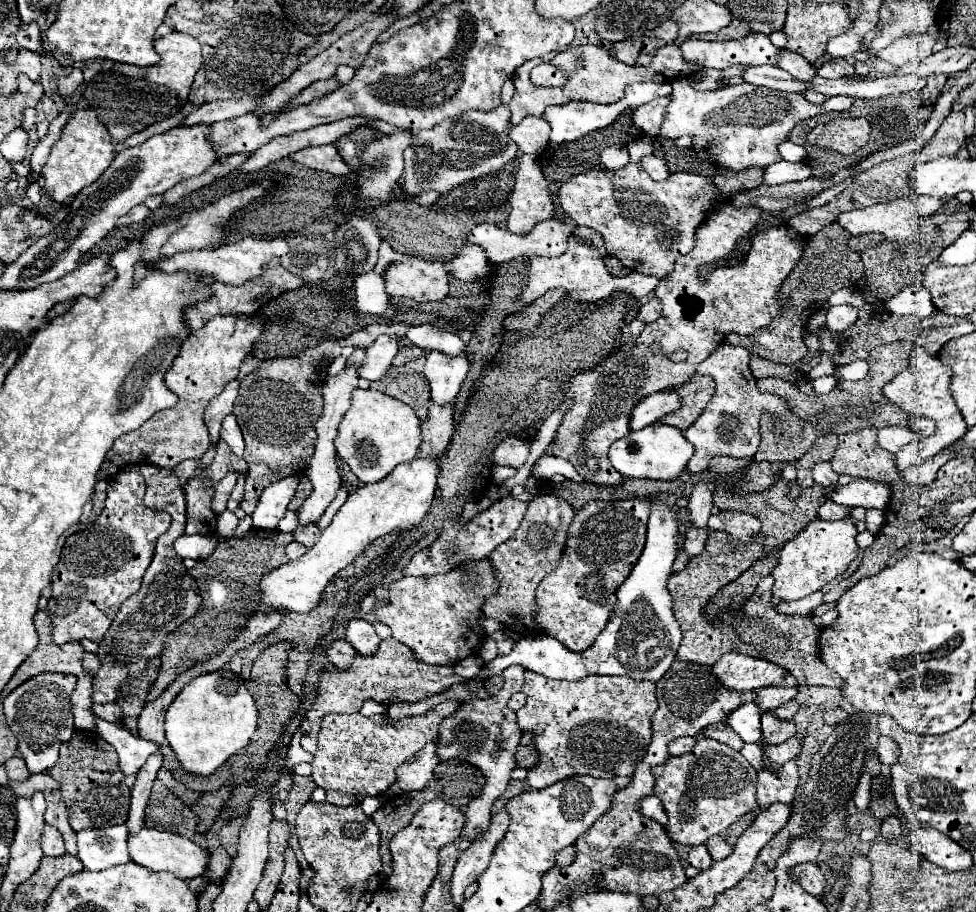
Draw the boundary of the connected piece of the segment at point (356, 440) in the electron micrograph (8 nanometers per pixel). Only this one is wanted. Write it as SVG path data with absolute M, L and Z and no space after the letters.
M356 389L352 405L342 417L336 435L336 451L362 483L378 483L392 469L414 459L422 441L421 421L406 403L372 389Z

